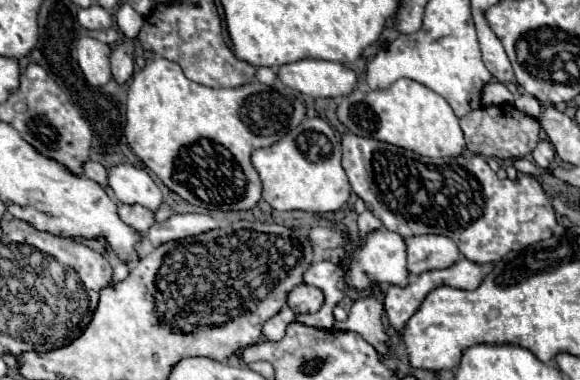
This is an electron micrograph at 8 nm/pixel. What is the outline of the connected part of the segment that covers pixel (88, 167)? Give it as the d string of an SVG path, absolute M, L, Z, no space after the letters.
M85 161L83 175L93 179L93 181L97 181L103 187L107 187L107 171L105 171L105 167L101 163L97 163L97 161Z

